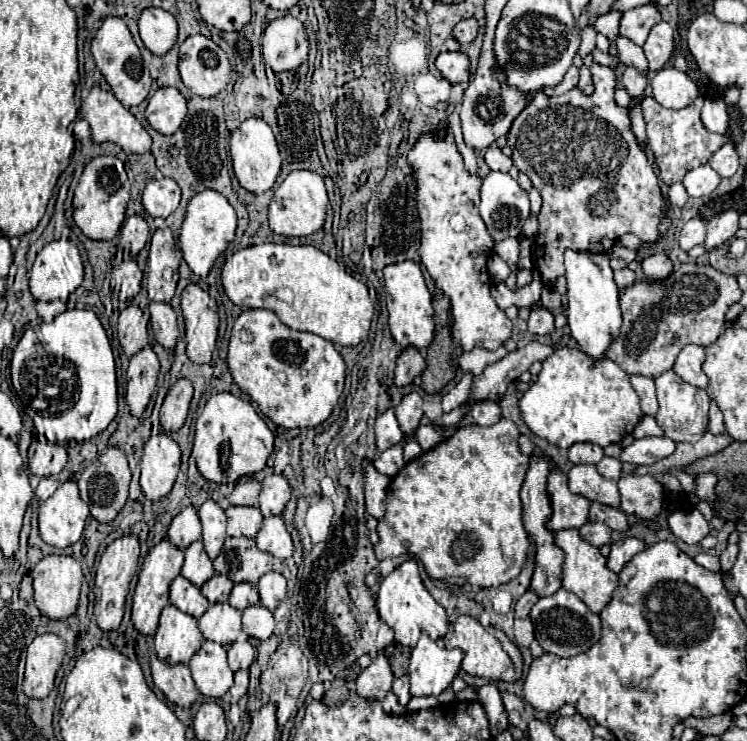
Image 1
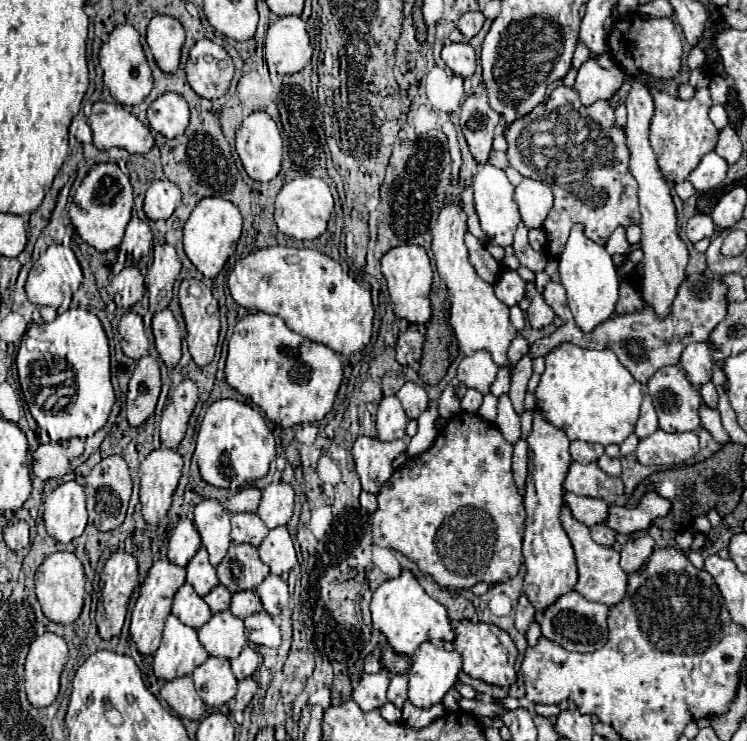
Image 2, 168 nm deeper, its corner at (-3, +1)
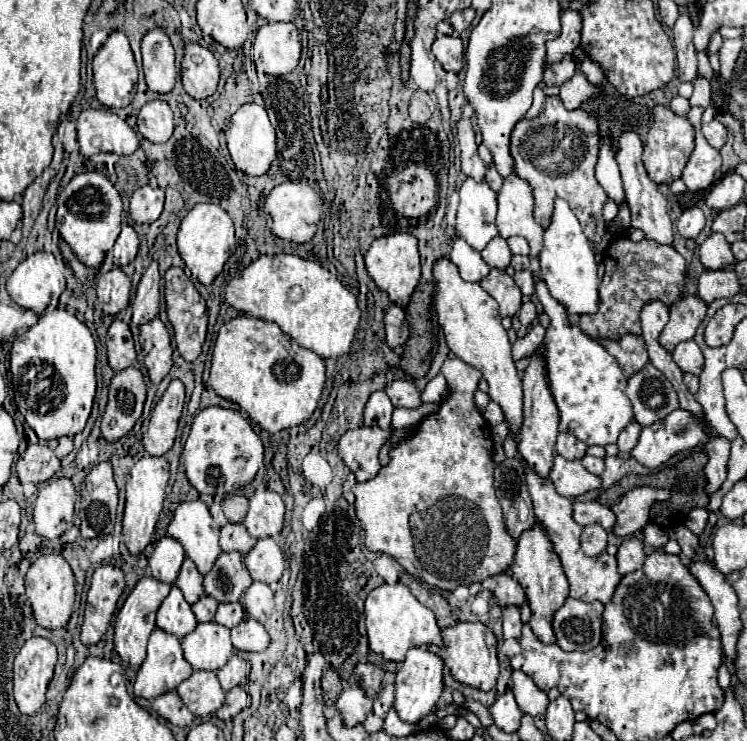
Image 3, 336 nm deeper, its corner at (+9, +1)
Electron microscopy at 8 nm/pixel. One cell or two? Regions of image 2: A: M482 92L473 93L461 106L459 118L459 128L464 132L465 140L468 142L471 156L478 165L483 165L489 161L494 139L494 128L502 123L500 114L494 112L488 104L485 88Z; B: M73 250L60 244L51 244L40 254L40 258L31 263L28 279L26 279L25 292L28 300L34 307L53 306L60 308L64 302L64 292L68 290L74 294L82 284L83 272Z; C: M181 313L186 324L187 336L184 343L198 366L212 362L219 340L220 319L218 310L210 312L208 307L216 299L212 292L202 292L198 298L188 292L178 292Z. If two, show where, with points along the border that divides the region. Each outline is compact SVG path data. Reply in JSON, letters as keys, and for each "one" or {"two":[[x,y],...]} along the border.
{"A":"one","B":"one","C":"one"}

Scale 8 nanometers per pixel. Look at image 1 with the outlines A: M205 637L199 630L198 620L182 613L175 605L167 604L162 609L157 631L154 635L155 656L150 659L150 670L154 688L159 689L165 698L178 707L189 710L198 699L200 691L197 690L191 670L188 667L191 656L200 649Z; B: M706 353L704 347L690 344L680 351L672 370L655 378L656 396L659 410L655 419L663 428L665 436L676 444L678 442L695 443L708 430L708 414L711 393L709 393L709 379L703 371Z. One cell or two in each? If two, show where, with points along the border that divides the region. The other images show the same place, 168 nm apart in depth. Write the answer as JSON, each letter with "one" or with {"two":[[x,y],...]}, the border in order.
{"A":{"two":[[155,655],[166,662],[182,662],[187,664]]},"B":{"two":[[672,369],[686,382],[707,389]]}}

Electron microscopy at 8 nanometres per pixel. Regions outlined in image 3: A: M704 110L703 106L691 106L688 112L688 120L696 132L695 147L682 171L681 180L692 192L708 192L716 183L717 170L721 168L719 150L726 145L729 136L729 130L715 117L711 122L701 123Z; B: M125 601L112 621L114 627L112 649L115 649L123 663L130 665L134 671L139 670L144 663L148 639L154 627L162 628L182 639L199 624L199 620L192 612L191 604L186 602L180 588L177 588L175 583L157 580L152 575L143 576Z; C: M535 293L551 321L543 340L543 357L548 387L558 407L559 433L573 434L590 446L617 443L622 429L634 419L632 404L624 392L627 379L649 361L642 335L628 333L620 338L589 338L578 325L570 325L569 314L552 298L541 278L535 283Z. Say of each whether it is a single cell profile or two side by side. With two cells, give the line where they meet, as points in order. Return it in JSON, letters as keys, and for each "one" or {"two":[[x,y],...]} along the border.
{"A":{"two":[[701,123],[701,134],[718,150]]},"B":{"two":[[174,586],[169,590],[156,610],[154,620],[157,626]]},"C":{"two":[[596,339],[616,360],[622,373],[627,378]]}}

